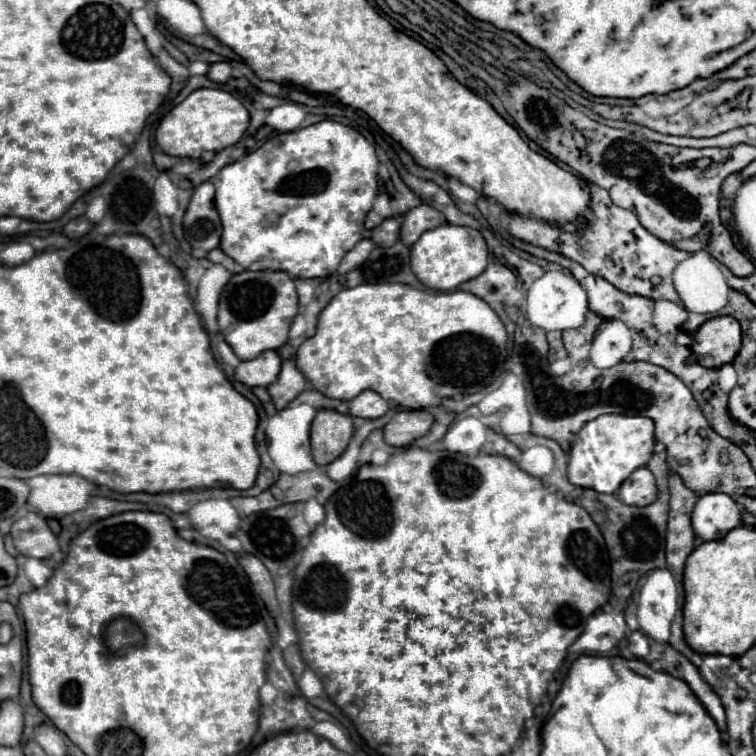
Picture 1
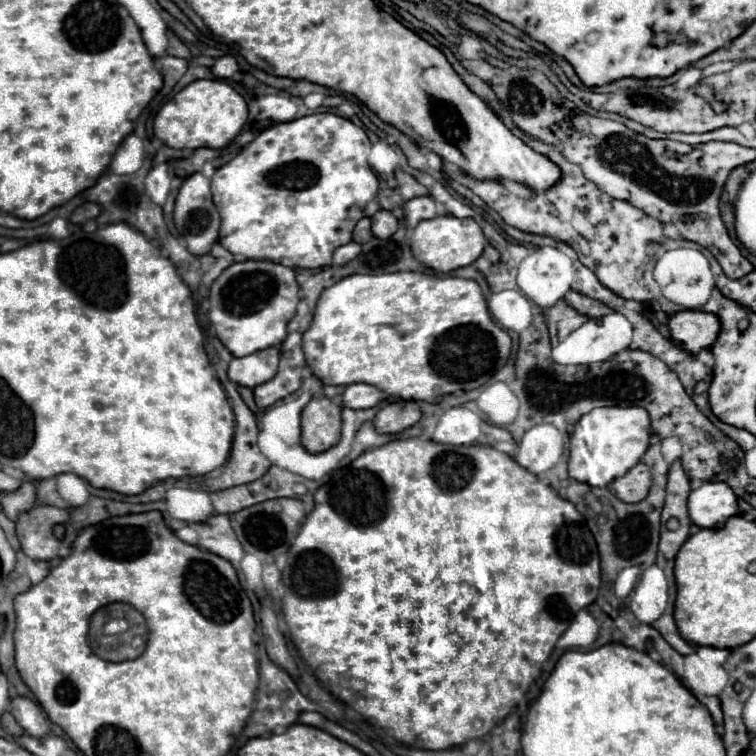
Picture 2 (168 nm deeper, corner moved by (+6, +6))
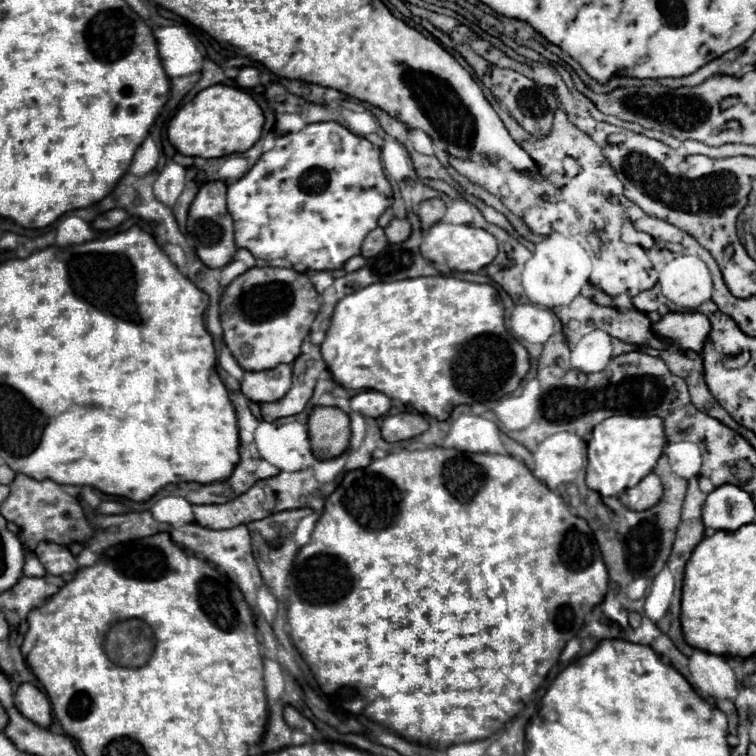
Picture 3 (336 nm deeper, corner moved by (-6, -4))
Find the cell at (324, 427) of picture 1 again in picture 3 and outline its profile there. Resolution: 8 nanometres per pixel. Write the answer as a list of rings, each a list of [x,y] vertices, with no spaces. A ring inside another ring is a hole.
[[[318,406],[308,418],[308,436],[318,460],[336,458],[350,446],[350,418],[340,408]]]

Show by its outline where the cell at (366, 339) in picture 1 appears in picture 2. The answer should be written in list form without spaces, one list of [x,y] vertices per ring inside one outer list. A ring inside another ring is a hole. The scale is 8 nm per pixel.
[[[394,272],[394,274],[352,274],[352,276],[342,278],[334,286],[326,288],[318,298],[312,326],[302,336],[302,350],[304,350],[308,368],[326,386],[350,386],[356,382],[364,382],[402,400],[438,402],[444,394],[450,394],[456,390],[472,390],[472,388],[480,388],[482,384],[486,384],[496,374],[496,370],[500,370],[506,364],[510,356],[510,348],[512,348],[510,342],[512,340],[506,334],[506,330],[502,330],[490,318],[488,304],[482,296],[480,286],[474,280],[464,280],[464,278],[454,278],[454,276],[434,276],[434,274],[422,274],[422,272]]]

